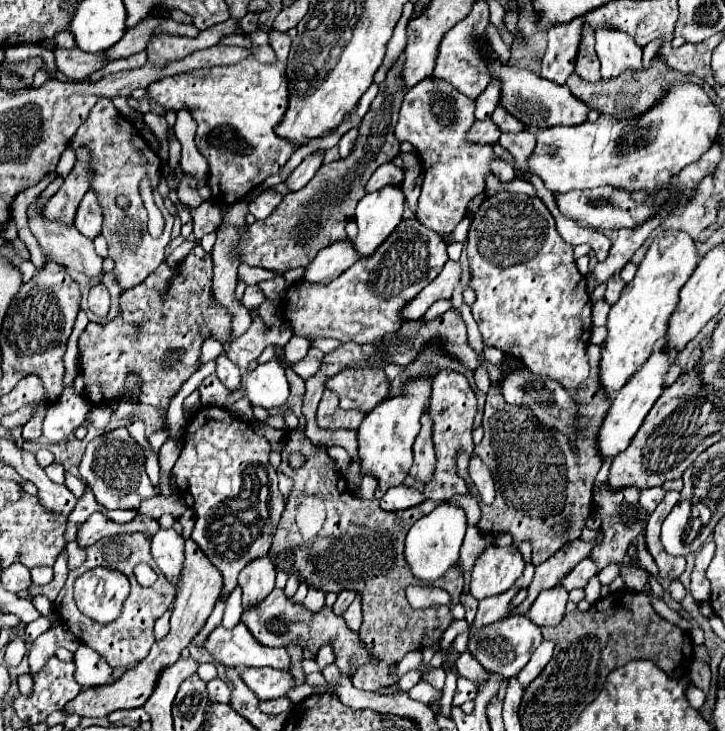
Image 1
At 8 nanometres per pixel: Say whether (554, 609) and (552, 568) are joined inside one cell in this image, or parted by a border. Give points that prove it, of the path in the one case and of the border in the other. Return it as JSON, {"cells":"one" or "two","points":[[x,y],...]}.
{"cells":"two","points":[[525,614],[540,592],[561,585]]}

